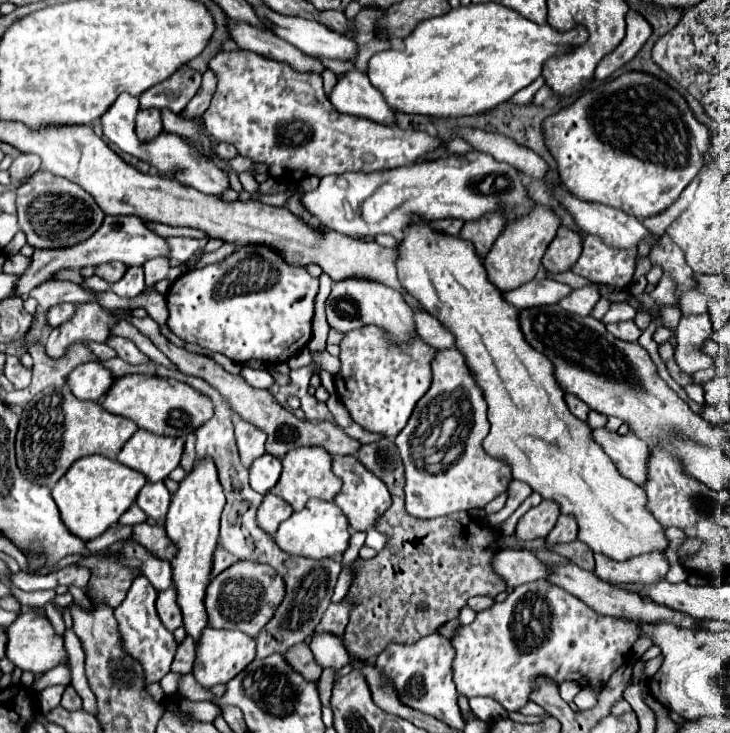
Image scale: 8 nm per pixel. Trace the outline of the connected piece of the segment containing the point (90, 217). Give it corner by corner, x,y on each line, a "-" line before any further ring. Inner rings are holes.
36,172
26,184
16,190
16,194
18,226
26,234
26,240
32,248
76,246
78,242
90,238
104,218
104,212
86,190
50,172

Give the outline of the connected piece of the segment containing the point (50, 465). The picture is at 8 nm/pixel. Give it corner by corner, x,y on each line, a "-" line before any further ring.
66,386
44,388
22,410
16,434
18,468
30,482
52,488
84,456
102,454
116,460
116,454
136,430
138,426
132,420
106,412
98,402
78,400

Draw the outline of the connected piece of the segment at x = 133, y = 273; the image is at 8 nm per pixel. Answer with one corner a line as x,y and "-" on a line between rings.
136,266
128,268
126,276
120,282
112,284
112,292
118,294
118,296
126,296
126,298
134,298
134,296
142,294
144,288
146,288
146,284
144,284
144,270
136,268

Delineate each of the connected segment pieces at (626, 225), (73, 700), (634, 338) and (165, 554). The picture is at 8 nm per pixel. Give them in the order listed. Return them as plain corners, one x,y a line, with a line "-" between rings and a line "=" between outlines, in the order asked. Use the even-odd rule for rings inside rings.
556,188
554,194
568,208
568,212
574,216
576,224
586,234
600,236
608,246
634,248
638,244
638,240
648,236
648,230
634,216
628,216
610,206
584,202
584,200
572,196
570,192
566,192
564,188
=
71,685
66,686
60,705
68,711
76,711
82,708
82,699
=
630,320
630,322
618,322
618,324
608,324
606,330
616,336
618,340
626,340
626,342
638,342
642,330
=
138,524
132,528
132,536
126,540
132,540
132,542
138,542
140,546
146,546
146,550
152,550
152,554
158,554
158,558
162,558
162,560
172,560
176,554
176,548
168,540
162,526

